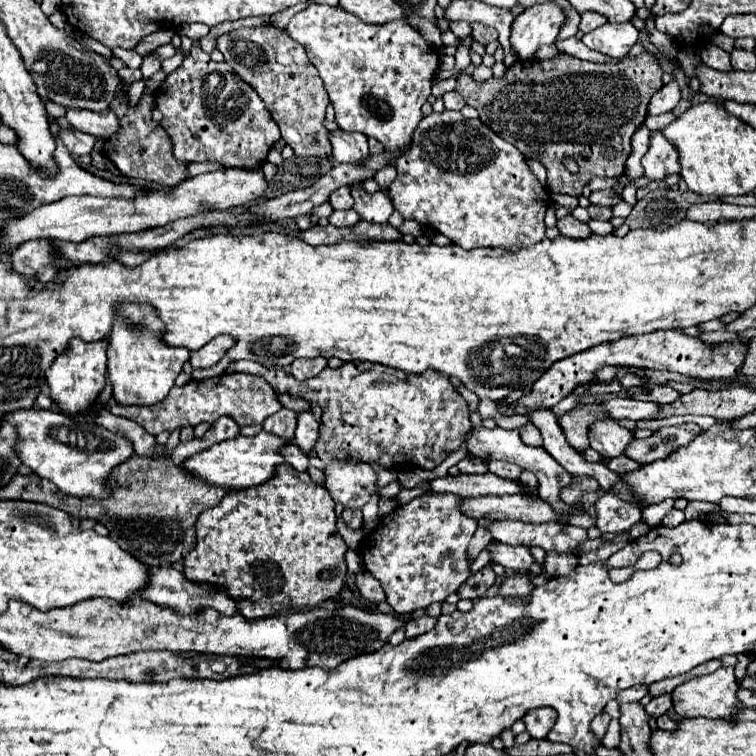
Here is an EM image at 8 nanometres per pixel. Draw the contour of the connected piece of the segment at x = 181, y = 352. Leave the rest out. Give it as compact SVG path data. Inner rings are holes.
M120 307L108 339L108 379L114 389L114 399L120 405L154 405L174 387L176 375L182 371L190 353L184 347L166 347L158 335L162 335L162 323L158 323L150 307Z

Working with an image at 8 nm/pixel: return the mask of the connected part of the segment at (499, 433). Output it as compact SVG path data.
M482 427L482 429L474 429L472 431L472 435L468 439L468 451L470 451L470 455L480 457L484 461L508 461L508 463L520 465L522 469L532 471L538 477L538 495L542 499L546 499L562 515L560 523L568 523L566 513L570 506L560 499L560 489L572 483L572 475L560 463L556 463L556 459L550 453L546 453L544 447L530 447L530 445L526 445L520 439L520 431L518 429L508 431L508 429L502 429L502 427L496 427L496 429Z

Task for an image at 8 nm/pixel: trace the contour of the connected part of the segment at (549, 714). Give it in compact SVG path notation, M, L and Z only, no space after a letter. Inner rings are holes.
M538 707L538 709L530 709L524 715L524 723L526 723L526 731L534 737L534 739L544 739L550 731L550 727L554 725L556 719L556 711L552 707Z

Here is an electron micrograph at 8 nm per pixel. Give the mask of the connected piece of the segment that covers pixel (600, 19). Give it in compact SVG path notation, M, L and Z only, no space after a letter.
M582 13L582 21L580 21L580 31L582 33L590 33L594 29L598 29L600 25L606 23L606 17L604 15L598 15L598 13Z

